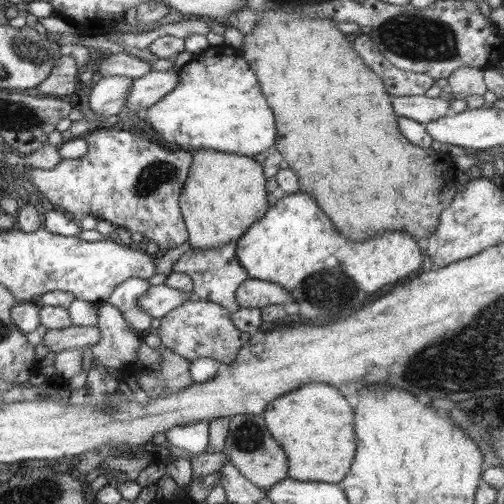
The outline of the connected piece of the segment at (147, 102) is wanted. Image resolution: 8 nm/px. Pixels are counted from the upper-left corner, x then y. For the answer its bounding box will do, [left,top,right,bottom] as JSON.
[124,69,180,112]

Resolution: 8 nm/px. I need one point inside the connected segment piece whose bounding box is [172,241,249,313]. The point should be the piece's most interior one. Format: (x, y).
(216, 273)

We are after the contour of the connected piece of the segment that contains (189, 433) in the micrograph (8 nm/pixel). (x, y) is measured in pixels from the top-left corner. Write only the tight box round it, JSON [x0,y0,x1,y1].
[166,422,210,454]

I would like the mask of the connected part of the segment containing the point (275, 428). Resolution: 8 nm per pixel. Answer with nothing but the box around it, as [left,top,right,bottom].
[262,382,358,484]

